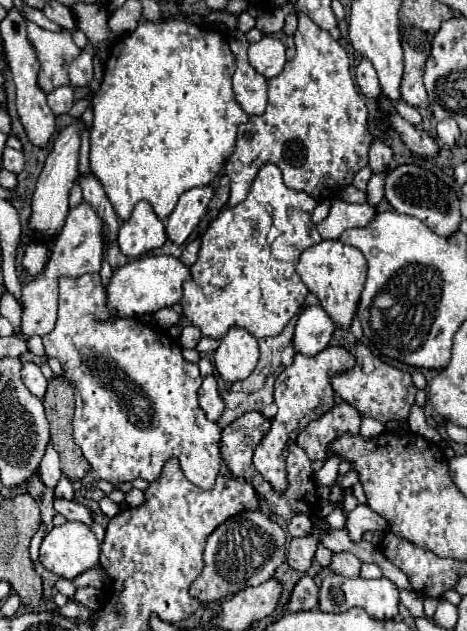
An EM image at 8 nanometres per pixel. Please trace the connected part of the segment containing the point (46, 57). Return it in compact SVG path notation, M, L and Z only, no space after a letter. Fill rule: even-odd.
M27 22L27 36L37 48L41 70L39 70L39 86L45 92L51 92L59 86L69 84L69 64L81 54L81 48L75 46L69 30L43 30L33 22Z

